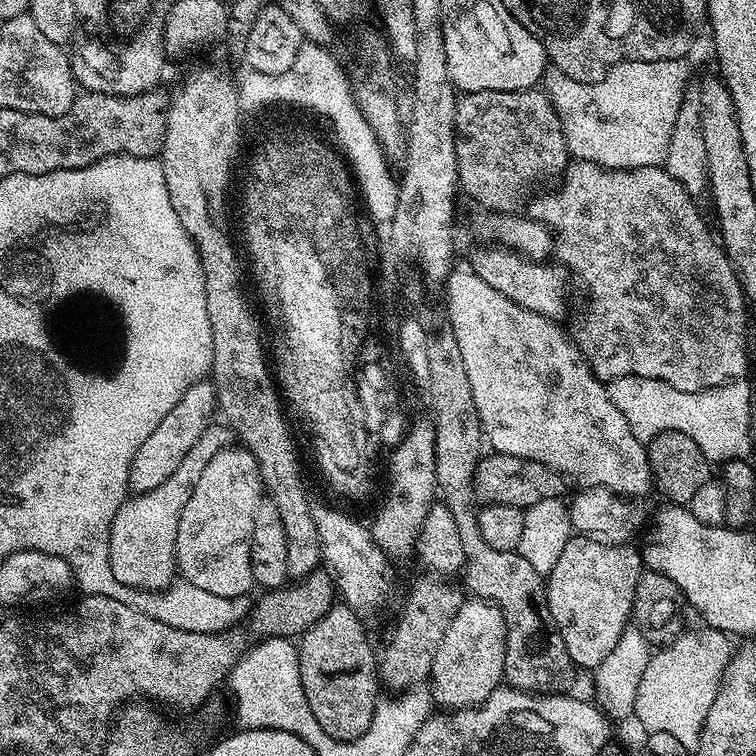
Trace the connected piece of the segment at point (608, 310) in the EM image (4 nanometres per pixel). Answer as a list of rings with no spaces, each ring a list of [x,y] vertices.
[[[573,159],[565,168],[563,176],[559,177],[556,186],[553,192],[544,192],[541,196],[533,195],[526,212],[529,217],[544,224],[554,234],[555,259],[567,269],[575,287],[577,284],[581,294],[584,295],[584,312],[578,313],[573,318],[570,335],[575,340],[578,350],[583,352],[584,357],[588,359],[592,373],[605,382],[615,379],[616,376],[641,376],[651,380],[661,380],[678,390],[687,392],[701,392],[707,388],[716,387],[718,382],[745,377],[748,368],[748,310],[750,306],[740,277],[719,239],[714,235],[713,229],[712,232],[708,229],[708,224],[704,221],[699,206],[696,205],[697,201],[670,176],[666,168],[646,166],[645,168],[613,170],[585,160]]]

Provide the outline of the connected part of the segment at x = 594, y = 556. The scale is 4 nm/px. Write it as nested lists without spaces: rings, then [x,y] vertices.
[[[576,534],[568,539],[562,554],[558,554],[558,562],[554,562],[554,570],[546,578],[547,598],[552,623],[560,632],[573,665],[577,669],[595,670],[610,654],[624,629],[629,627],[633,619],[632,603],[635,598],[635,587],[638,586],[640,573],[645,570],[641,553],[632,549],[631,543],[611,544],[591,535]]]

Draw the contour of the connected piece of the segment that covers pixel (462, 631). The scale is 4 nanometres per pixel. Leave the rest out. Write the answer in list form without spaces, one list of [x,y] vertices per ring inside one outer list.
[[[468,598],[458,610],[458,614],[450,622],[450,630],[446,630],[446,638],[442,638],[442,646],[438,646],[438,654],[434,658],[430,691],[437,705],[445,704],[445,709],[475,708],[488,697],[493,690],[501,687],[504,680],[504,639],[506,626],[503,614],[498,605],[484,599]]]

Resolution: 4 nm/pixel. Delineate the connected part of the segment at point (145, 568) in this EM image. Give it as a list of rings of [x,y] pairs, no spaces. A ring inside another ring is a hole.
[[[209,426],[204,431],[202,438],[194,442],[193,448],[185,455],[178,470],[162,486],[148,493],[129,495],[118,514],[114,514],[114,522],[110,526],[110,570],[114,570],[114,578],[118,578],[120,584],[146,592],[159,592],[177,579],[176,539],[182,510],[186,502],[190,502],[190,494],[198,478],[202,478],[202,470],[206,470],[206,462],[210,462],[214,454],[229,447],[234,440],[227,427],[216,427]]]

